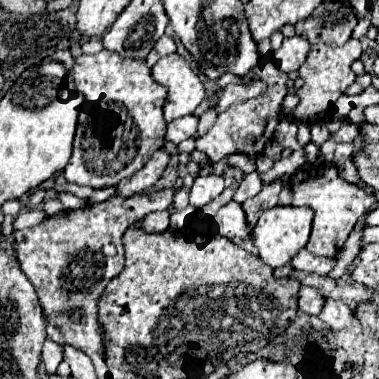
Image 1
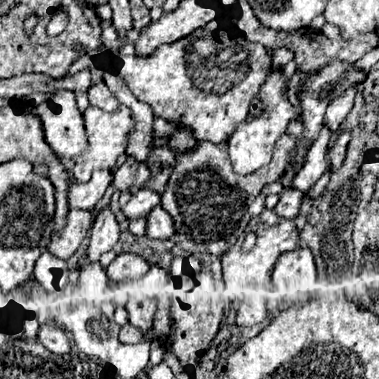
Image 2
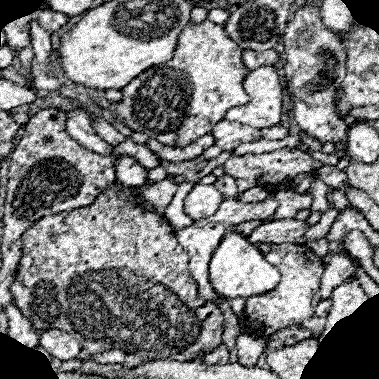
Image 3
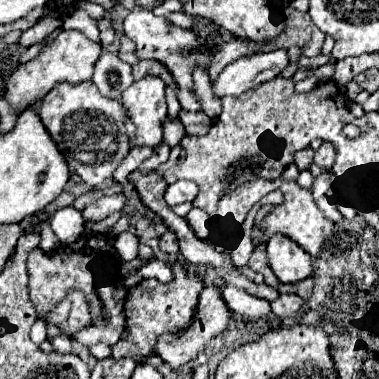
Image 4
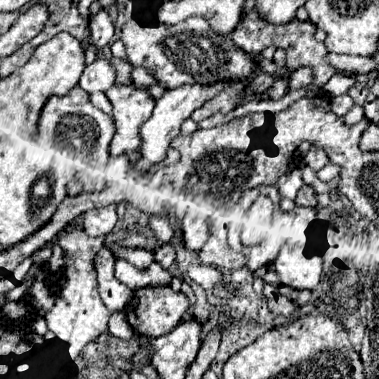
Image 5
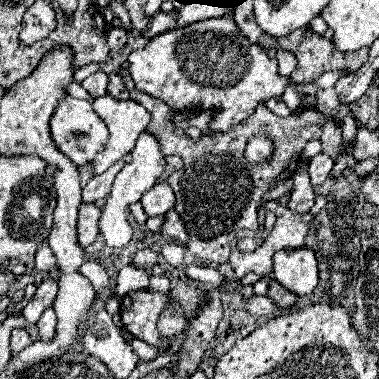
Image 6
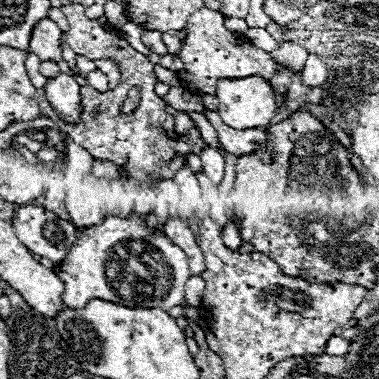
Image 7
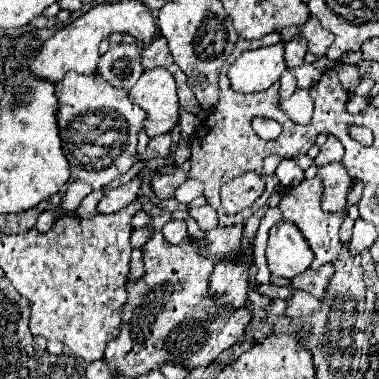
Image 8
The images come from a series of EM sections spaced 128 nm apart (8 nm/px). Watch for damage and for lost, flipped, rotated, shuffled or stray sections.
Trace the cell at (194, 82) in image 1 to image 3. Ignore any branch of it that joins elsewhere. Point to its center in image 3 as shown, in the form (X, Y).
(262, 86)

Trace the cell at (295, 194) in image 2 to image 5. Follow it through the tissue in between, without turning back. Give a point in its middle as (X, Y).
(306, 197)

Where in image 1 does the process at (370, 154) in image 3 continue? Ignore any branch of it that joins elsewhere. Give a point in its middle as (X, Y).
(293, 54)

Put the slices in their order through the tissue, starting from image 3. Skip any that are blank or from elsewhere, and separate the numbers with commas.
3, 1, 7, 8, 4, 5, 6, 2

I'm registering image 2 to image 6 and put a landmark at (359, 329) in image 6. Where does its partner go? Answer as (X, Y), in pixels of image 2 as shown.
(364, 329)

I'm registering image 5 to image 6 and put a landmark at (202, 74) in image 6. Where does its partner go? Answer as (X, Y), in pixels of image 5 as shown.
(196, 72)

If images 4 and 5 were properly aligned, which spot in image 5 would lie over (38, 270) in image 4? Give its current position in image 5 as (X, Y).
(44, 272)

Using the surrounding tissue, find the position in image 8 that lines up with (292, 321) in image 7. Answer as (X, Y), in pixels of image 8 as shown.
(68, 299)

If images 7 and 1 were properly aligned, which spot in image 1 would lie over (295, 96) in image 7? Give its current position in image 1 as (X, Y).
(293, 291)

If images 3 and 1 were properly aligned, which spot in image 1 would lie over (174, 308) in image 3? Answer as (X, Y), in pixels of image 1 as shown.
(250, 293)

